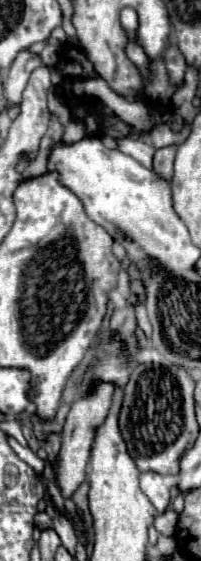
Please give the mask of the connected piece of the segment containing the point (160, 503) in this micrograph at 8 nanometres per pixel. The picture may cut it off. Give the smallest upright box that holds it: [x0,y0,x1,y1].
[141,472,169,514]

